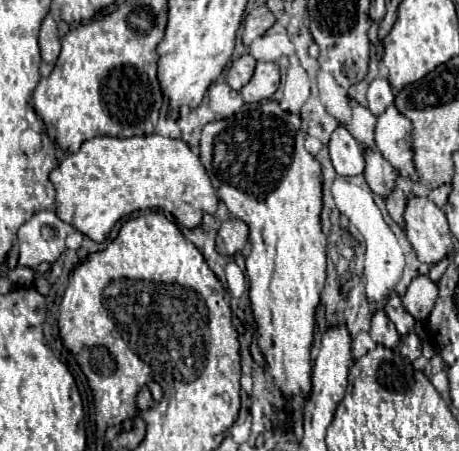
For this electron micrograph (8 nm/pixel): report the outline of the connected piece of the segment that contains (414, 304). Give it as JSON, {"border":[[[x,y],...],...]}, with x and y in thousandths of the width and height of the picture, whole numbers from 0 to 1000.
{"border":[[[908,612],[887,634],[887,652],[878,656],[878,678],[904,710],[926,710],[948,678],[952,647],[956,647],[952,625],[943,625],[935,612]]]}

